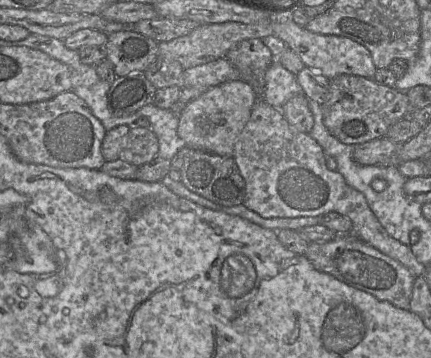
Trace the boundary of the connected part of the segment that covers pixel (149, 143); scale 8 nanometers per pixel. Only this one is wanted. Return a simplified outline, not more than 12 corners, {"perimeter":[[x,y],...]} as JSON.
{"perimeter":[[131,126],[121,158],[137,167],[158,156],[150,128]]}

